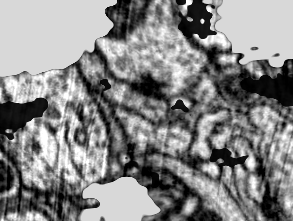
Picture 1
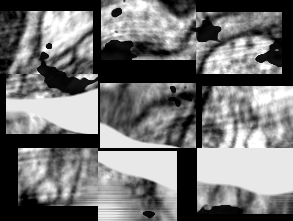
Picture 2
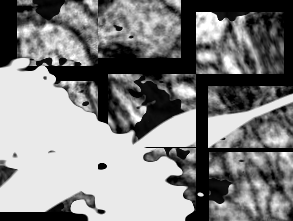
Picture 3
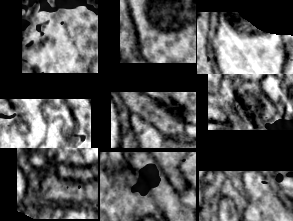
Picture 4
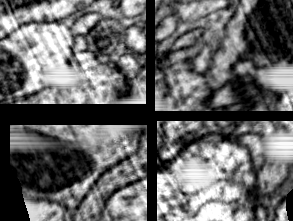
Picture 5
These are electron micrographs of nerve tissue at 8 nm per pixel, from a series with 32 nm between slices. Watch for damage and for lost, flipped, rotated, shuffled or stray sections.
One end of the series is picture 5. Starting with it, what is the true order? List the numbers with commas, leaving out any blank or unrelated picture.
5, 2, 3, 1, 4

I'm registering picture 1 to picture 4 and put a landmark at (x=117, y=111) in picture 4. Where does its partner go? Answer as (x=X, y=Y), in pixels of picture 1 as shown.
(x=102, y=109)

